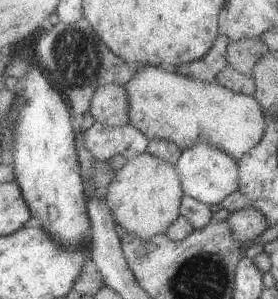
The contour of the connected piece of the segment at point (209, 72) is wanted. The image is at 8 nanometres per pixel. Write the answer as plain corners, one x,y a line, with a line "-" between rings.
219,34
210,47
210,50
202,58
181,64
173,68
173,71
191,79
209,82
215,80
216,75
227,65
225,50
230,42
229,34

